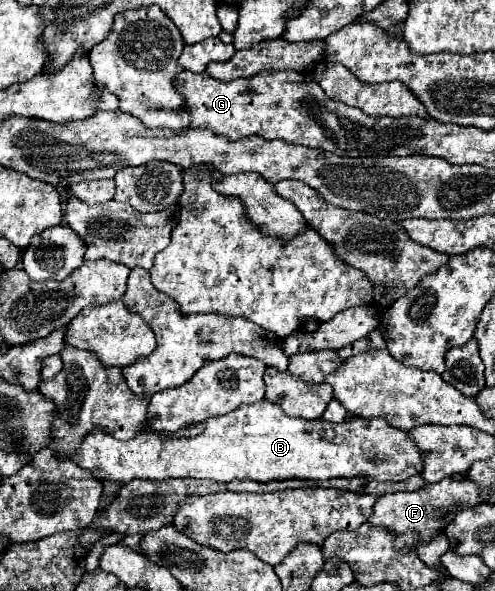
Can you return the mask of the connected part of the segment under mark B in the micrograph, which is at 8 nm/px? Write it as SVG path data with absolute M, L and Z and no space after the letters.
M259 400L251 406L199 422L203 432L185 436L195 422L183 426L173 438L163 438L151 430L137 438L121 442L91 430L83 438L73 462L87 468L97 480L131 482L133 478L165 480L165 478L205 478L215 482L231 480L329 480L329 478L373 478L401 482L421 474L423 460L413 438L405 430L395 430L383 418L347 418L341 424L327 420L305 420L287 416L279 404Z

